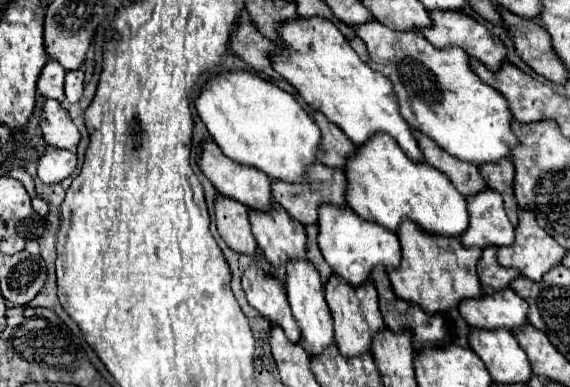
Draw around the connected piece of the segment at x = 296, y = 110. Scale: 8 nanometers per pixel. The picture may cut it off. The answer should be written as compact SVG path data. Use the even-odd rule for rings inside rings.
M229 70L229 72L213 76L195 98L195 108L199 118L207 126L211 138L229 158L265 172L271 180L299 182L301 178L305 178L307 166L315 162L315 154L321 142L321 130L291 94L283 92L281 88L263 80L257 74L251 74L245 70Z

